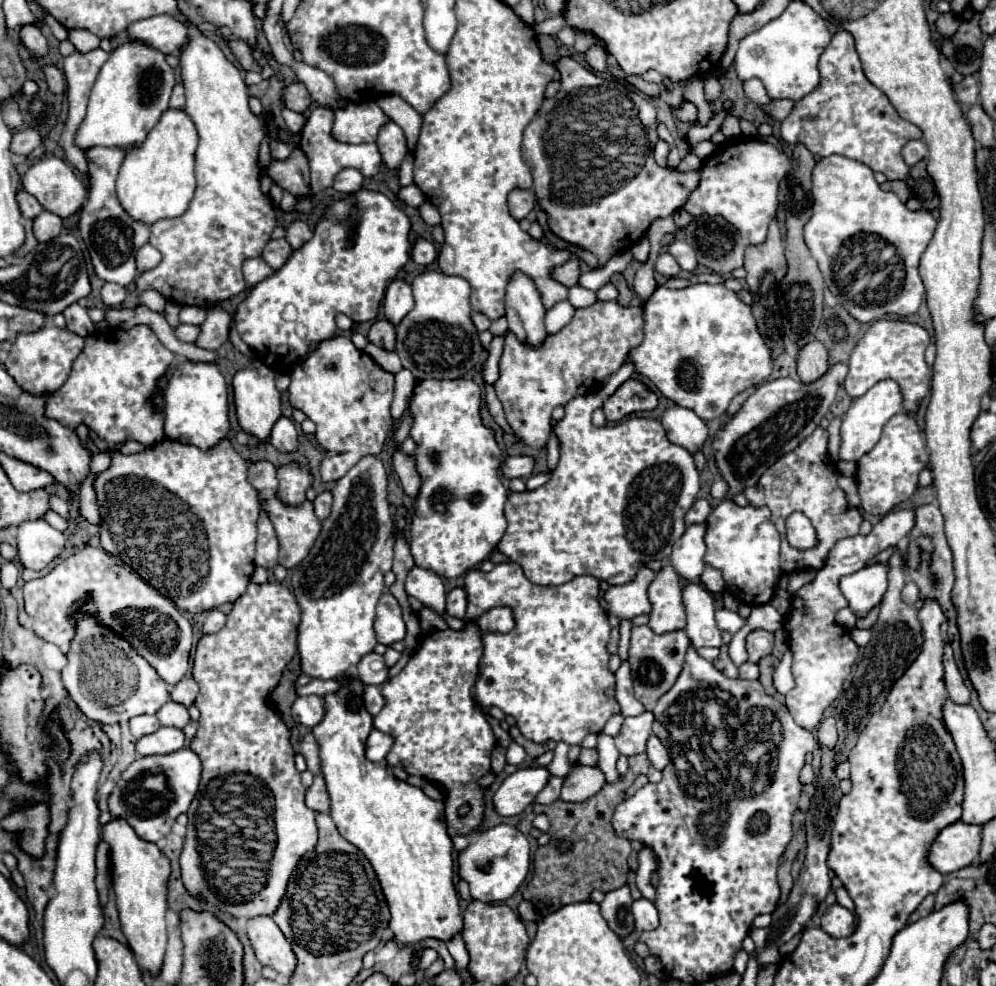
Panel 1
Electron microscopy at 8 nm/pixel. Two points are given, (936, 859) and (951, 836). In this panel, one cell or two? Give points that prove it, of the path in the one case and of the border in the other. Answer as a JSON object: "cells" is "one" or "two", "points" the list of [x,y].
{"cells":"one","points":[[950,851]]}

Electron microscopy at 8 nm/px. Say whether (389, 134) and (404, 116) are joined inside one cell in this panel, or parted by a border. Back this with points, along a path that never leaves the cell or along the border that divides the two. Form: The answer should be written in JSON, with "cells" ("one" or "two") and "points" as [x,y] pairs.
{"cells":"two","points":[[391,120],[404,131],[409,152]]}

